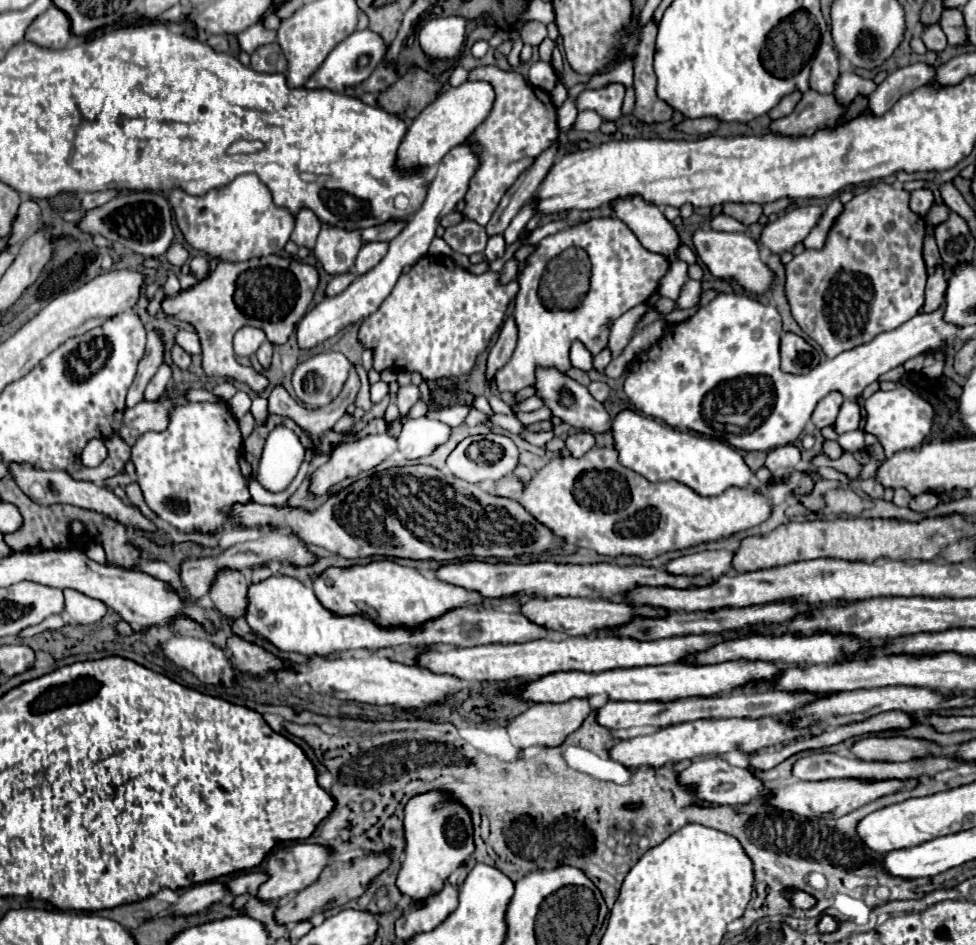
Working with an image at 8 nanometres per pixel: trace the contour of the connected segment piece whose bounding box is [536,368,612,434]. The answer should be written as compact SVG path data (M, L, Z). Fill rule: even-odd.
M538 370L536 372L536 388L538 394L546 400L546 406L554 412L554 416L558 416L560 420L564 420L566 424L570 424L576 430L582 432L590 432L590 434L604 434L612 430L612 422L610 422L610 414L606 412L604 404L594 400L592 394L588 392L588 388L580 386L576 380L568 378L564 372L560 370Z

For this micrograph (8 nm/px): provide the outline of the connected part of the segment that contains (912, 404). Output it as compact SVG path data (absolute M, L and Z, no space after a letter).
M896 386L890 392L878 390L870 398L864 400L864 412L866 412L866 424L864 432L874 434L876 440L882 444L886 458L890 458L896 452L918 448L924 438L930 434L934 408L928 400L924 400L920 394L908 390L906 386Z

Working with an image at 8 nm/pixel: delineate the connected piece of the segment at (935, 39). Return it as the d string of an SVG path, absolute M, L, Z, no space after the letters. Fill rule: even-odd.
M938 24L926 26L926 28L922 30L922 42L926 44L928 50L934 50L934 52L942 52L942 50L948 46L946 34L942 32L942 28L940 28Z

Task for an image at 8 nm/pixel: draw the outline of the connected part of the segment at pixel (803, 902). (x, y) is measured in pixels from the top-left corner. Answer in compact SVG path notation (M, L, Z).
M788 892L786 896L788 896L790 902L792 902L794 906L798 906L798 908L812 908L812 906L816 904L816 900L814 900L810 894L806 894L806 892Z

